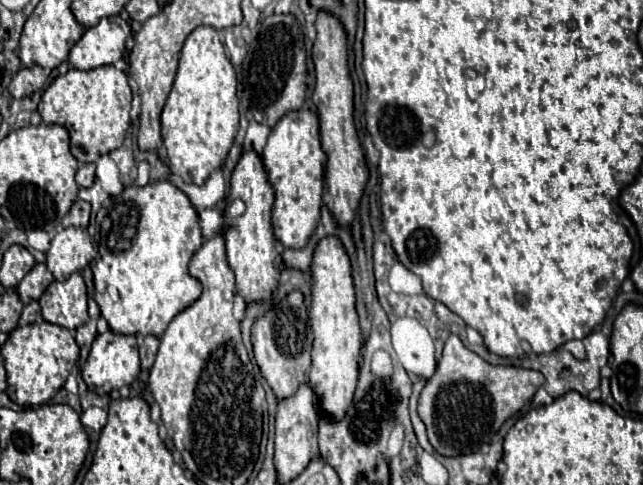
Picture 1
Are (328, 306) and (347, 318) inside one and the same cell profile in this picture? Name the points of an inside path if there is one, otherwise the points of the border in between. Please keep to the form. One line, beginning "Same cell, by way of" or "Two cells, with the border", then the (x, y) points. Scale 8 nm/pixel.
Same cell, by way of (341, 319), (347, 323)

